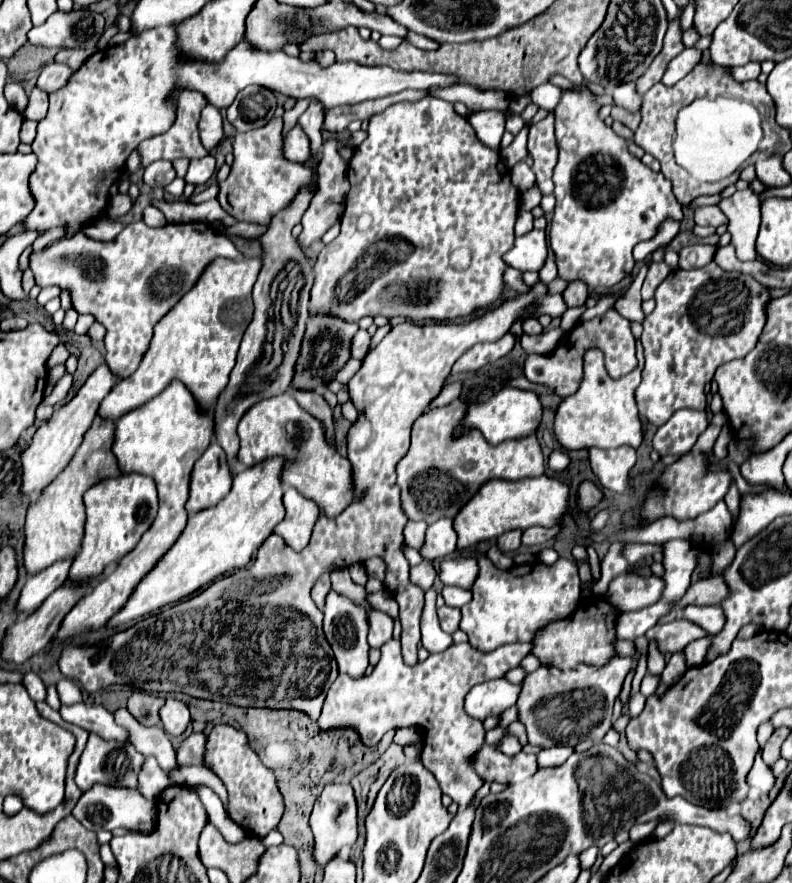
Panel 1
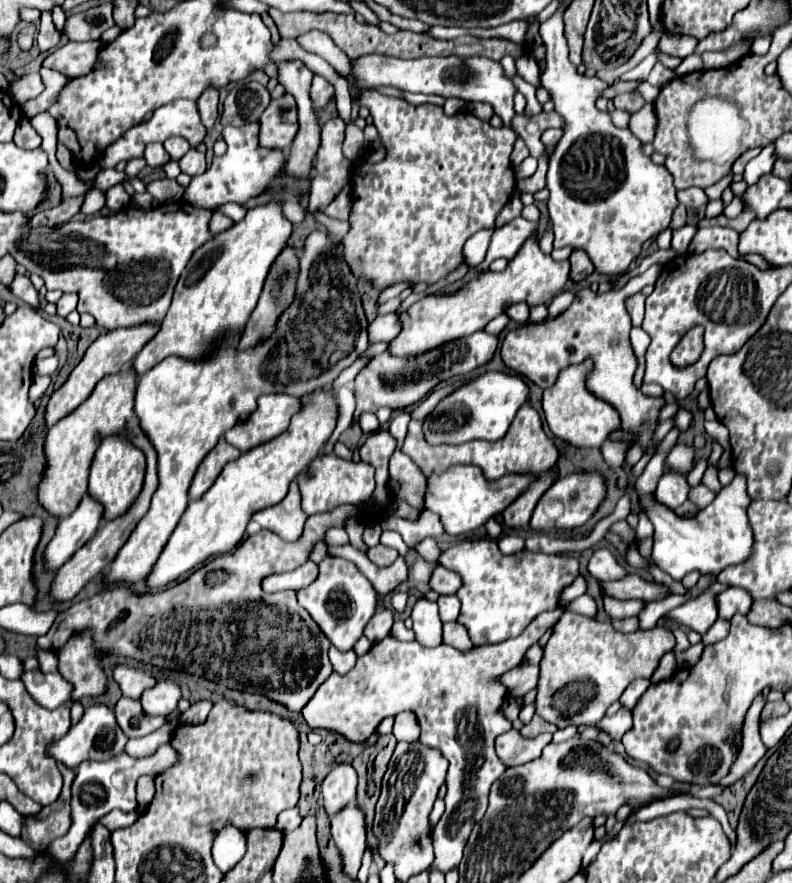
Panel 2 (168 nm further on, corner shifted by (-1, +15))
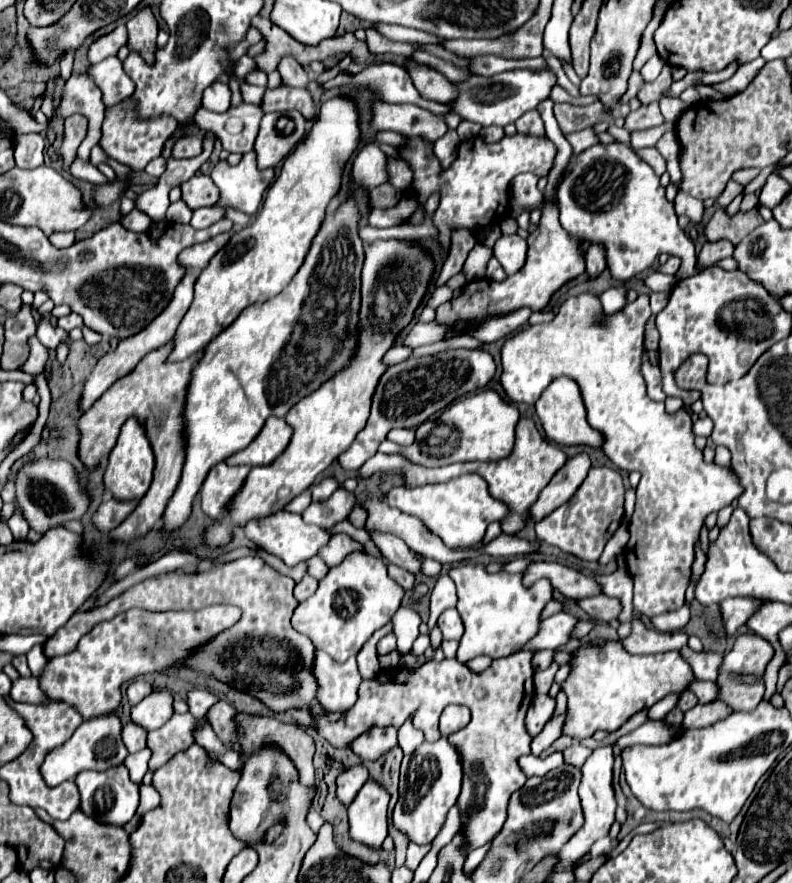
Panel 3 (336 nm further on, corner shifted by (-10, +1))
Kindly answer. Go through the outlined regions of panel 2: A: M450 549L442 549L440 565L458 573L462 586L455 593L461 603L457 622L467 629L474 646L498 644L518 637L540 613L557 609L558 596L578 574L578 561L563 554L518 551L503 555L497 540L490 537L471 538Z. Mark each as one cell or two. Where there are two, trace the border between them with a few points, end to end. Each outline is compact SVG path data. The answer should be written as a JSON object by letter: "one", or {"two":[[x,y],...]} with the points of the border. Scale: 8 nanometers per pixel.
{"A":"one"}

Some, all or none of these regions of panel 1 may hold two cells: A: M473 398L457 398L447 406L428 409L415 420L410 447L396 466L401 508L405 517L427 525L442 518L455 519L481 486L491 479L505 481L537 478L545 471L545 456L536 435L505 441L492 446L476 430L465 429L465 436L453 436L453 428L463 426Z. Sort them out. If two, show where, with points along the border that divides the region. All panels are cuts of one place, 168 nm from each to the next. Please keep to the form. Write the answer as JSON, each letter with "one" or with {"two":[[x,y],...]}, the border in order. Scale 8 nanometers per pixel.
{"A":"one"}

